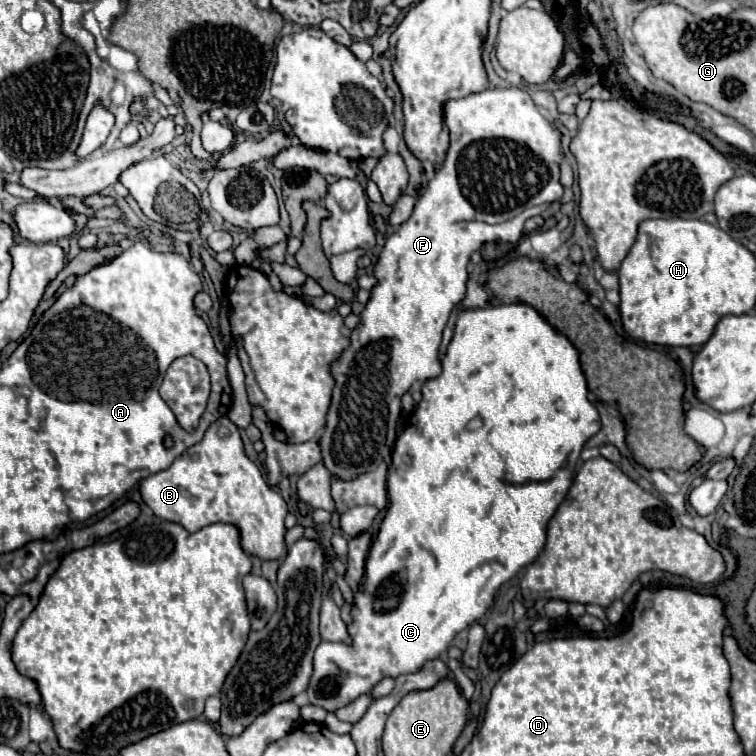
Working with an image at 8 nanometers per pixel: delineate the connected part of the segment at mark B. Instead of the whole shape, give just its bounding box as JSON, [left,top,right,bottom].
[140,415,288,559]

